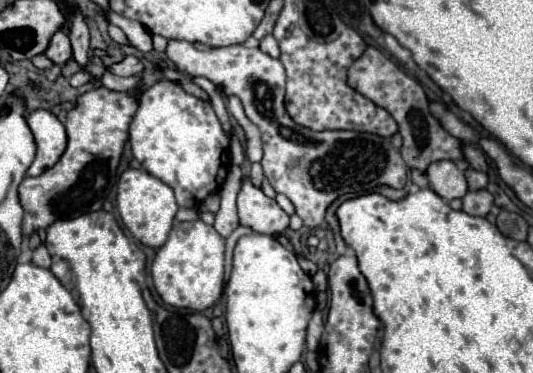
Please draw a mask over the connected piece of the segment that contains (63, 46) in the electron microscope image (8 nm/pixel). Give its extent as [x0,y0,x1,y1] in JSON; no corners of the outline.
[44,31,72,65]

